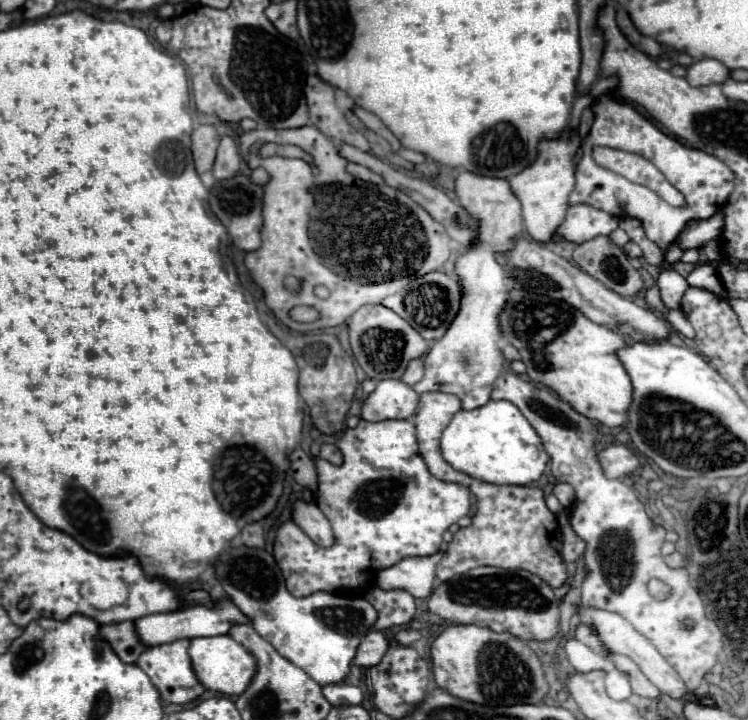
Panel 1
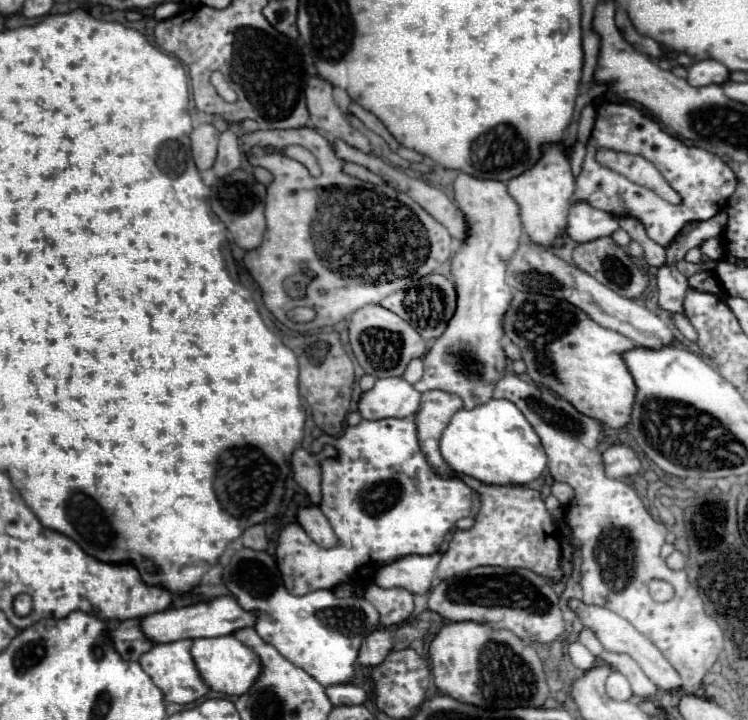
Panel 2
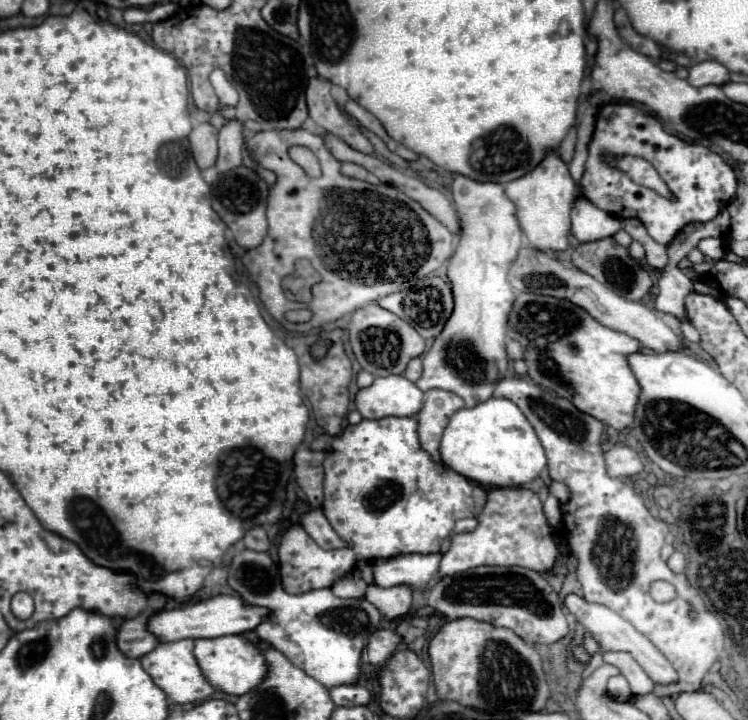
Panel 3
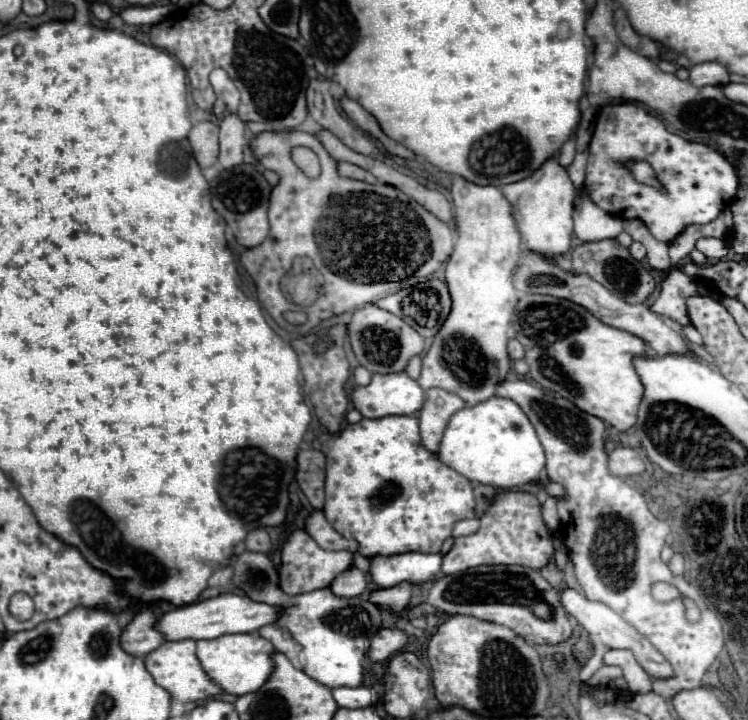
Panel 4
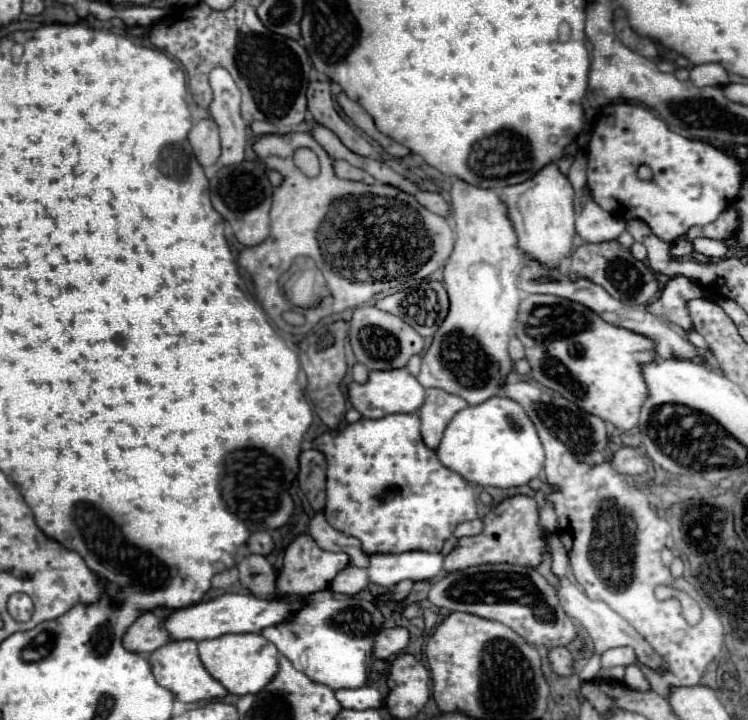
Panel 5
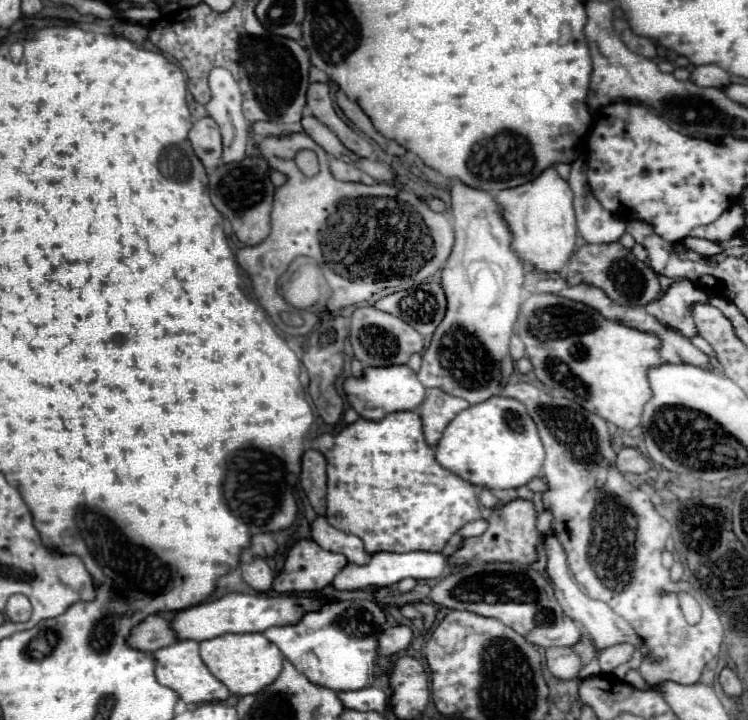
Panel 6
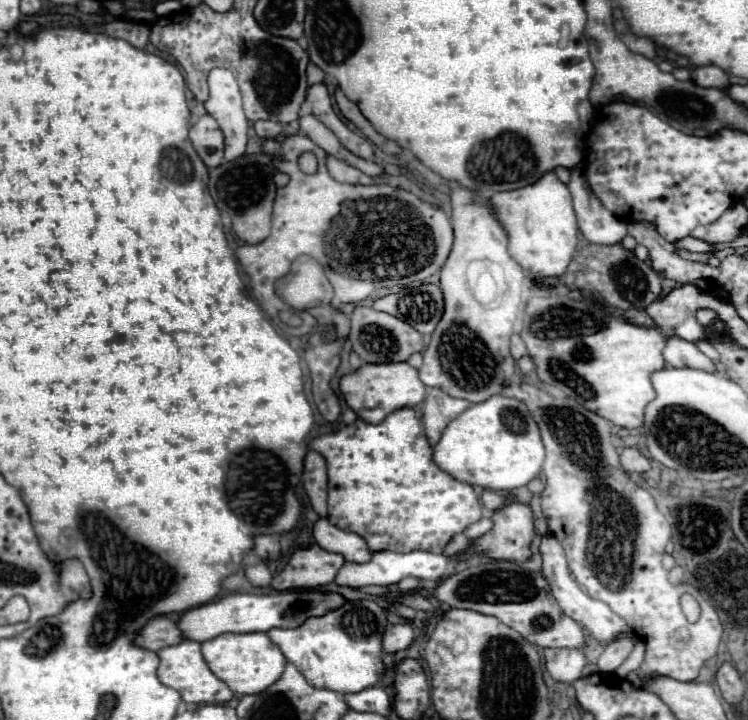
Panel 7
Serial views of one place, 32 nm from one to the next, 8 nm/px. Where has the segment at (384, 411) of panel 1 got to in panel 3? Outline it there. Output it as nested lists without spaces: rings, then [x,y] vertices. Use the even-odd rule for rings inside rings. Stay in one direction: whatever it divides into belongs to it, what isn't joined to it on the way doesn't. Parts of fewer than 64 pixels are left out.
[[[404,374],[376,376],[372,386],[360,388],[356,410],[362,418],[378,420],[386,416],[414,416],[422,408],[422,390]]]

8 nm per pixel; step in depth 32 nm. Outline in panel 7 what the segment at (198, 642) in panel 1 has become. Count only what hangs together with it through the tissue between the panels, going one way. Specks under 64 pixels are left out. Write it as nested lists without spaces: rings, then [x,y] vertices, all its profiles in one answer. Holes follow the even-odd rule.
[[[254,632],[254,634],[220,634],[212,640],[202,642],[202,652],[204,660],[208,660],[208,666],[220,680],[224,680],[236,694],[260,694],[266,690],[270,684],[274,684],[284,668],[286,668],[286,658],[282,650],[268,638],[268,634]]]

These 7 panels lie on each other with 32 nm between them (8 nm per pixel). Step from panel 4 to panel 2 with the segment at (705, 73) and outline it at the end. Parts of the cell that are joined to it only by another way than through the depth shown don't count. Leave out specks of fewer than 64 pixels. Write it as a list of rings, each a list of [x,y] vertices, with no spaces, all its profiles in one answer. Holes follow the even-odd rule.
[[[702,60],[688,68],[688,84],[692,86],[708,86],[708,84],[724,84],[730,72],[724,64],[716,60]]]

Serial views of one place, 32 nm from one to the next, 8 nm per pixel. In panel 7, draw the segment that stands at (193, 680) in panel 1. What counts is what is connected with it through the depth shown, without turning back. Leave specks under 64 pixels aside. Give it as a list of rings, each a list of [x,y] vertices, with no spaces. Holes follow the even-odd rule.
[[[184,640],[184,644],[176,644],[172,648],[164,648],[158,652],[160,656],[160,668],[158,668],[158,676],[160,682],[176,688],[182,694],[184,702],[190,704],[226,704],[228,700],[234,698],[234,692],[220,680],[214,676],[214,672],[208,668],[202,652],[200,652],[200,644],[194,640]]]

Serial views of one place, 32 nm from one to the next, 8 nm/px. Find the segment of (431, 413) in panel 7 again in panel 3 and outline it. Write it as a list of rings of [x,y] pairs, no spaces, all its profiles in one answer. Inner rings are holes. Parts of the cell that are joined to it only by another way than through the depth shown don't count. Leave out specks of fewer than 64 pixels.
[[[426,390],[424,392],[424,406],[416,414],[418,420],[418,436],[422,448],[436,460],[440,462],[438,446],[442,432],[454,412],[464,408],[464,400],[452,392],[444,390]]]

